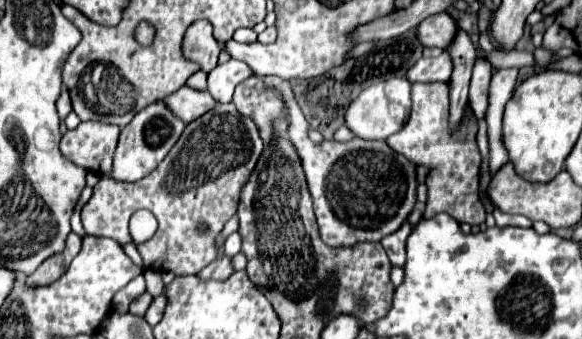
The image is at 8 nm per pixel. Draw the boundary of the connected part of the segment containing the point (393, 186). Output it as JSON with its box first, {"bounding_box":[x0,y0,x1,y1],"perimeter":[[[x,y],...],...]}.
{"bounding_box":[259,76,417,266],"perimeter":[[[259,76],[259,78],[263,78],[267,86],[271,86],[271,90],[279,90],[279,98],[287,102],[287,112],[291,118],[289,138],[295,144],[299,156],[303,158],[303,168],[307,174],[309,192],[313,196],[315,216],[323,242],[327,242],[329,246],[353,246],[357,242],[379,242],[385,234],[389,234],[381,240],[381,244],[391,264],[403,266],[405,240],[413,228],[411,224],[405,222],[405,218],[413,210],[417,194],[415,164],[411,164],[407,158],[401,156],[399,168],[399,154],[393,152],[385,142],[369,142],[353,138],[349,142],[323,142],[319,146],[313,144],[307,136],[307,126],[303,126],[303,112],[295,102],[289,82],[275,76]]]}

